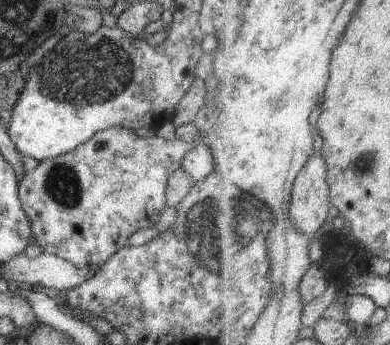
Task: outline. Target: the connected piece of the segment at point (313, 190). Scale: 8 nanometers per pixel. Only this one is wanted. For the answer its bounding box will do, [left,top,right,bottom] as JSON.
[291,149,331,239]

